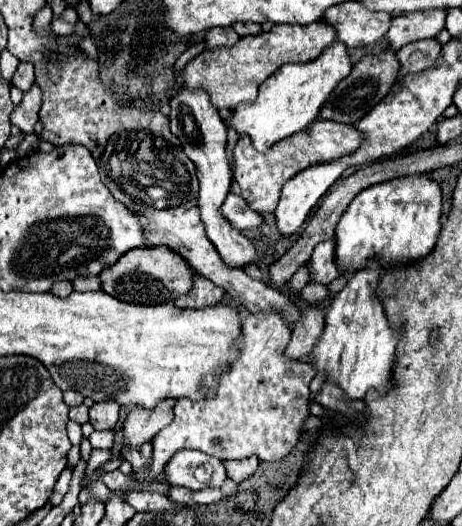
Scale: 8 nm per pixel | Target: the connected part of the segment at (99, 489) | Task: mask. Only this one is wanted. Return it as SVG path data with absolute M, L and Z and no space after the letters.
M98 479L98 481L92 481L92 483L88 483L88 485L82 487L82 491L80 491L80 505L84 505L90 497L96 497L98 501L108 503L110 493L112 493L112 491L110 491L100 479Z

